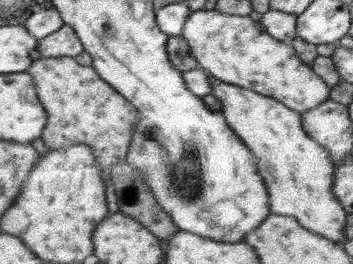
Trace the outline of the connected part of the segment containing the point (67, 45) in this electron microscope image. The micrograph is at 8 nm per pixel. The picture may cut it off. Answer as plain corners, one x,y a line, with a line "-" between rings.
66,24
56,34
41,40
42,57
82,55
86,51
85,43
80,39
76,28

